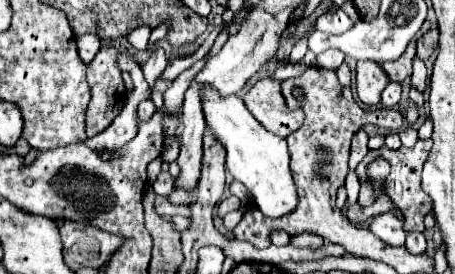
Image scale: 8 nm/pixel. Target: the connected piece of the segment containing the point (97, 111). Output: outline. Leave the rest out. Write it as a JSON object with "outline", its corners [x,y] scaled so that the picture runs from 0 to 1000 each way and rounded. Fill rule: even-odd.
{"outline":[[[226,168],[209,219],[191,241],[191,299],[200,299],[200,372],[191,394],[191,496],[226,482],[266,409],[279,336],[266,255],[253,234],[257,182]]]}

